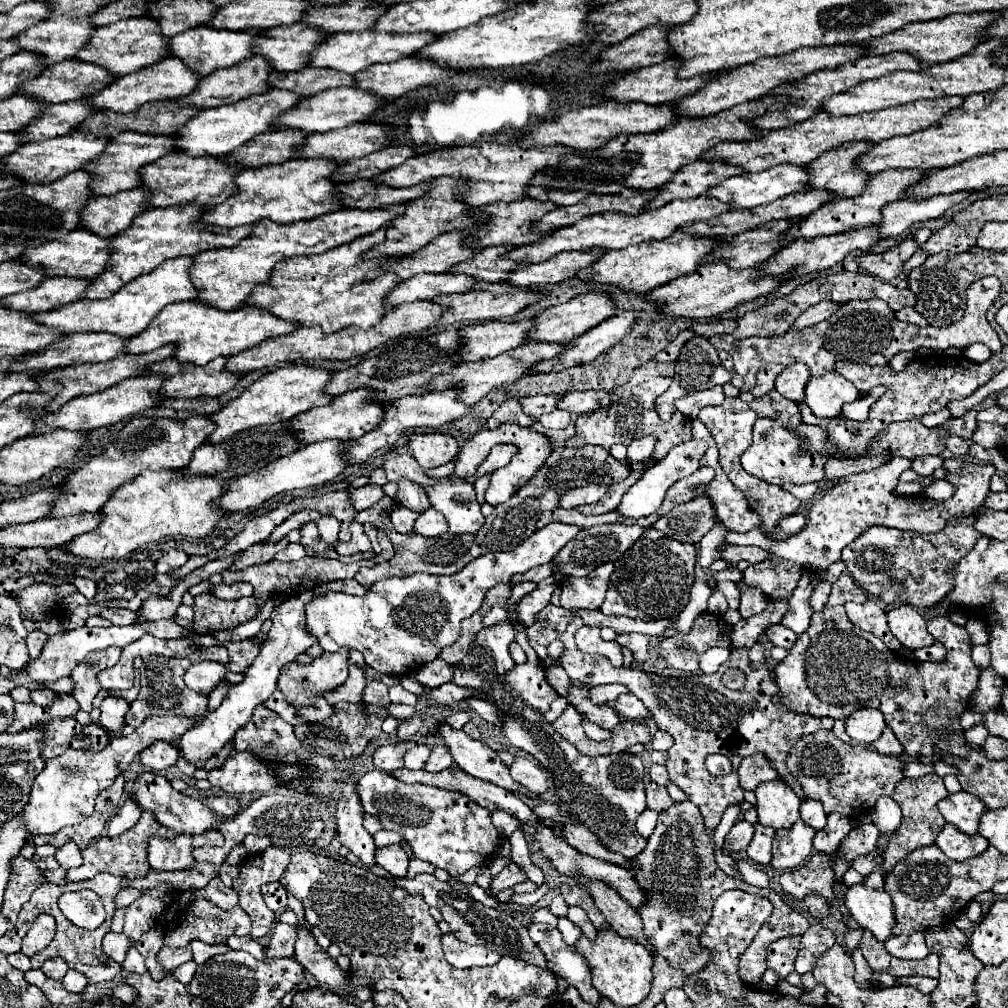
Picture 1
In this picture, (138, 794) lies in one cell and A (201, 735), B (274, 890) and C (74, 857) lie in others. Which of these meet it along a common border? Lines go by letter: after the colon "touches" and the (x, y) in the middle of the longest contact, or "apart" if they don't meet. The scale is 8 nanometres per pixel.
A: apart
B: apart
C: apart

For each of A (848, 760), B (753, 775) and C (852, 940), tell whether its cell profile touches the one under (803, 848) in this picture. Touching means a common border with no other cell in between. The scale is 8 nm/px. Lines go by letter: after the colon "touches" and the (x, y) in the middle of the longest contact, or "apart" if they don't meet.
A: apart
B: apart
C: apart

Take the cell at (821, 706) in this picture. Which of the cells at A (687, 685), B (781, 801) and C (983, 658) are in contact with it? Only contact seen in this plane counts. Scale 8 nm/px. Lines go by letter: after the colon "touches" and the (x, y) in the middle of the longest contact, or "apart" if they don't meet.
A: touches (802, 714)
B: apart
C: touches (972, 659)

